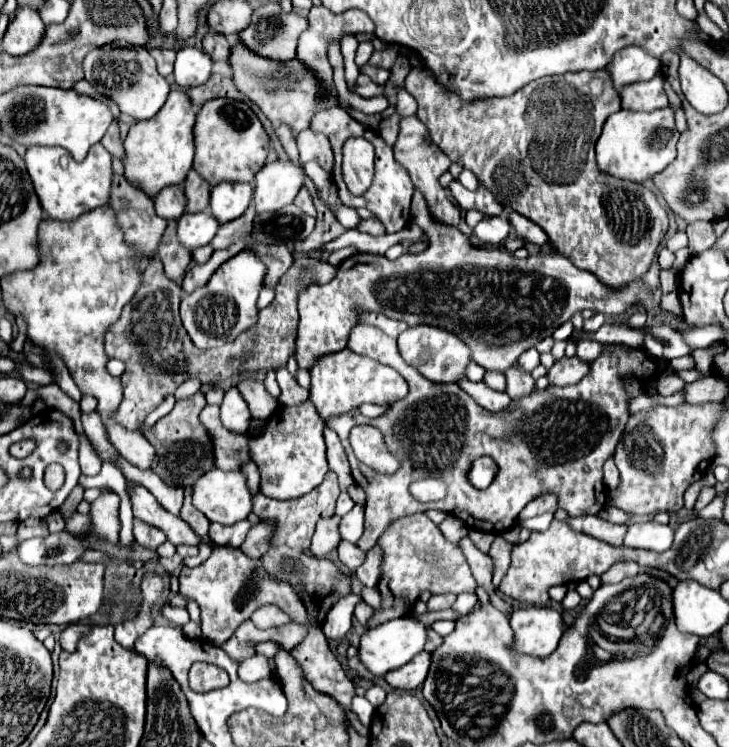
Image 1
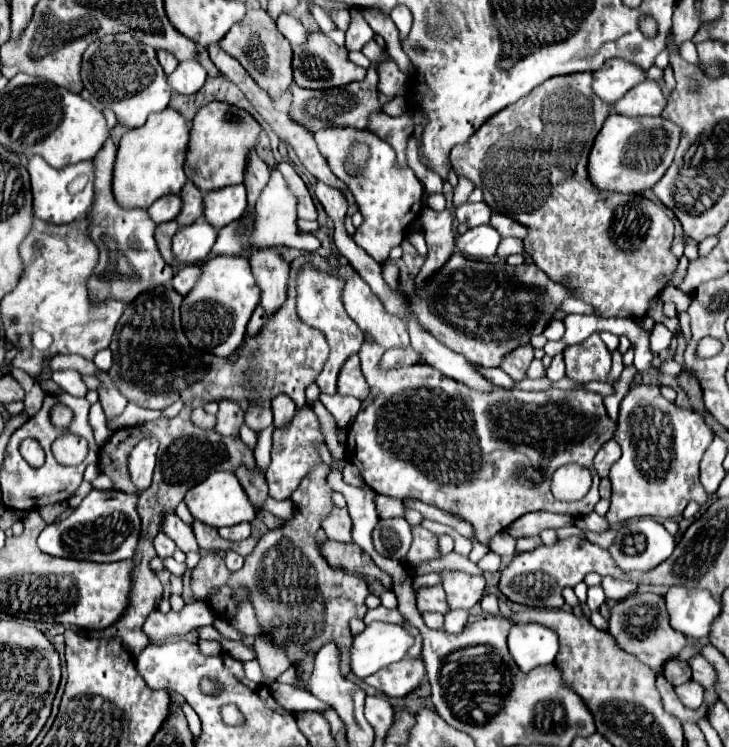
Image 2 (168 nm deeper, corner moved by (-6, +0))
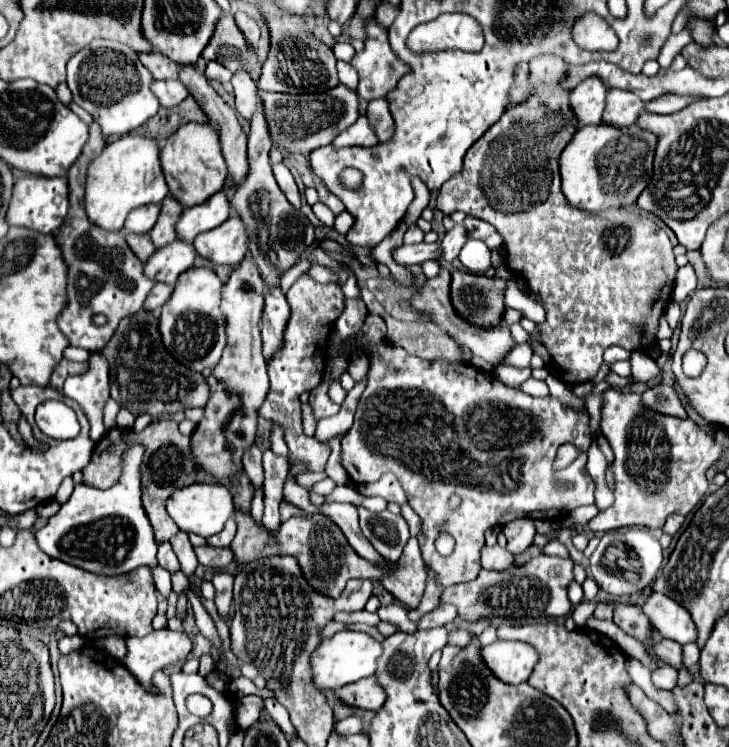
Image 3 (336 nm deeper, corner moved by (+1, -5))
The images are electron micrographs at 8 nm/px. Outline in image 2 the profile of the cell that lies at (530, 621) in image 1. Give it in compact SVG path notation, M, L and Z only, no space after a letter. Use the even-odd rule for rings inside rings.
M516 624L508 632L508 650L522 672L552 664L558 654L558 636L540 624Z

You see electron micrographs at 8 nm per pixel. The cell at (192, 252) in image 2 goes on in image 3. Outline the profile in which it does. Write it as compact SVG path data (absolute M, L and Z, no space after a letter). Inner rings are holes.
M175 239L173 243L157 249L145 263L145 273L155 281L175 285L177 277L195 265L197 251L191 243Z

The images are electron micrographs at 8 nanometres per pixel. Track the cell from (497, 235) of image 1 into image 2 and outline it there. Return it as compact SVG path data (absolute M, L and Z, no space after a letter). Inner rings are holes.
M484 224L480 228L470 228L468 232L454 238L456 250L476 260L492 258L496 254L498 244L500 244L500 236L496 236L496 230L490 224Z

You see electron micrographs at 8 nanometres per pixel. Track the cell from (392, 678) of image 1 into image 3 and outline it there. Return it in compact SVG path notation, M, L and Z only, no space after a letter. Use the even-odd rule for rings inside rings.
M375 675L365 677L361 681L355 681L355 683L349 683L341 689L337 689L335 695L341 701L355 705L359 709L377 711L377 709L381 709L381 705L385 705L385 689L381 689L381 685L377 685Z

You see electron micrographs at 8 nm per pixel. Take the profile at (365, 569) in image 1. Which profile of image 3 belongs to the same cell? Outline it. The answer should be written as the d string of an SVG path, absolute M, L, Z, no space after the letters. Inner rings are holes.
M359 509L359 523L363 535L377 549L377 553L389 561L397 561L403 553L403 547L409 541L409 527L401 515L389 511L371 513Z

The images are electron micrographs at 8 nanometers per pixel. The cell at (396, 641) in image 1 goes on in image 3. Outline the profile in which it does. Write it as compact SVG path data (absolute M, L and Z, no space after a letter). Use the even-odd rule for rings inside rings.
M339 631L329 639L323 639L319 649L311 655L313 657L313 681L319 689L339 689L347 683L359 681L363 677L369 677L377 669L377 661L383 653L381 641L373 639L367 633L361 631Z

